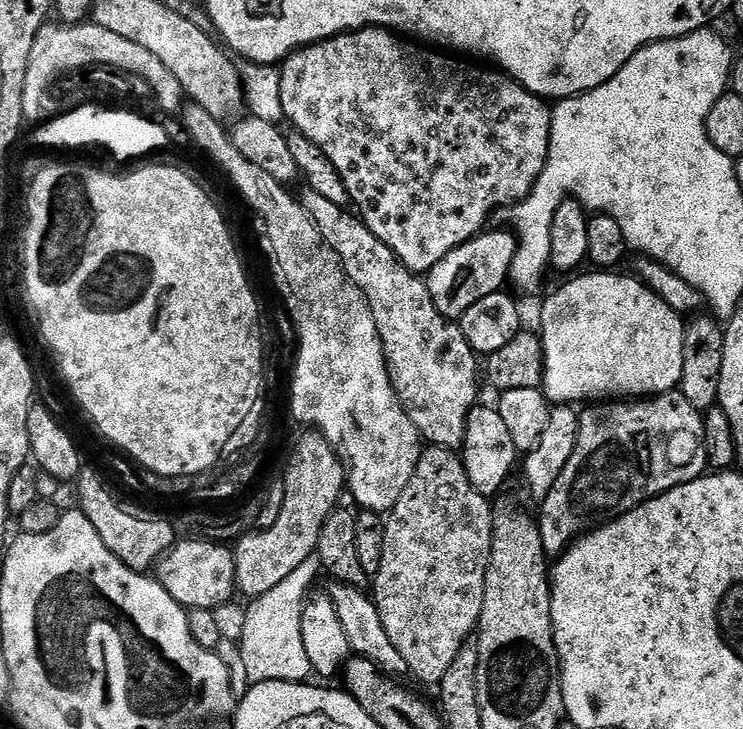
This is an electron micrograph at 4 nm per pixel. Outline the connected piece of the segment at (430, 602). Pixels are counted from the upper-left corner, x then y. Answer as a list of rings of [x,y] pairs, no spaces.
[[[428,446],[421,451],[410,482],[406,490],[402,490],[402,498],[398,498],[383,521],[382,558],[371,581],[370,596],[381,616],[386,636],[401,655],[403,667],[424,684],[439,685],[459,650],[477,631],[492,549],[494,508],[488,504],[491,504],[489,497],[478,494],[468,481],[461,457],[455,451]]]

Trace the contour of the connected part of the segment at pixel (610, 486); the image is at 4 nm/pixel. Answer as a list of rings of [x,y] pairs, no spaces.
[[[679,390],[665,392],[663,396],[653,396],[651,398],[641,399],[639,402],[600,402],[595,406],[588,406],[585,412],[579,413],[580,429],[578,430],[578,438],[574,446],[574,454],[570,454],[570,462],[566,462],[566,466],[562,466],[562,474],[558,474],[558,482],[554,482],[554,486],[546,494],[544,500],[539,505],[540,516],[538,515],[538,523],[540,525],[540,538],[545,553],[549,557],[556,558],[563,554],[571,545],[576,543],[581,536],[608,524],[612,520],[616,520],[622,514],[626,514],[630,510],[634,510],[638,506],[642,506],[646,501],[653,500],[656,496],[660,496],[663,492],[674,490],[678,486],[682,486],[691,480],[697,480],[699,476],[705,475],[708,456],[704,453],[704,426],[705,421],[700,420],[701,413],[694,406],[690,406],[690,402],[686,402],[686,398]]]

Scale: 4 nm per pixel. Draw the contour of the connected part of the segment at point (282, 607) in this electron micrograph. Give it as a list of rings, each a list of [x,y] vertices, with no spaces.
[[[315,552],[306,558],[297,569],[278,582],[274,590],[255,597],[245,611],[245,628],[238,641],[240,664],[249,685],[262,682],[286,682],[299,684],[313,675],[310,658],[302,646],[302,610],[309,599],[312,582],[321,575],[321,556]]]

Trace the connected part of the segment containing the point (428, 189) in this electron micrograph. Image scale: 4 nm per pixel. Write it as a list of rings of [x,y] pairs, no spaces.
[[[361,28],[359,32],[345,32],[342,36],[331,36],[329,40],[321,40],[319,44],[298,48],[279,65],[278,69],[284,120],[288,124],[292,123],[305,136],[303,139],[332,164],[334,172],[345,184],[351,207],[358,213],[359,219],[364,221],[365,227],[372,232],[374,238],[385,244],[409,272],[427,274],[434,266],[438,266],[438,262],[442,262],[442,258],[446,258],[446,254],[450,254],[450,250],[462,246],[485,231],[487,224],[484,223],[487,222],[488,215],[499,204],[505,206],[519,204],[532,193],[536,179],[546,166],[552,114],[545,101],[538,96],[531,96],[524,87],[499,71],[479,72],[476,68],[463,68],[462,65],[447,60],[444,57],[447,55],[437,54],[432,50],[419,52],[411,46],[416,47],[397,38],[387,28]]]

